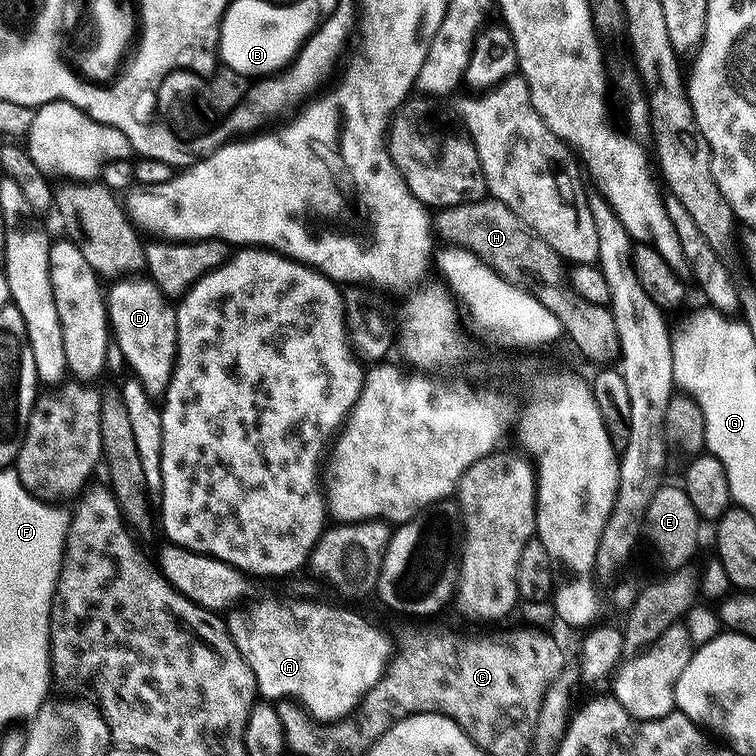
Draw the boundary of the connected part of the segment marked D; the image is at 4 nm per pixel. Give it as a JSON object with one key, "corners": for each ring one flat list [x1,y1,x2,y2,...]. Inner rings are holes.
{"corners":[[136,274,115,281,113,288,109,287,106,292,108,301,108,323,114,344,120,347,124,360,133,377,142,382,144,388,154,398,163,397,168,383,172,377,172,371,176,365,176,343,178,342,178,326,176,325,176,304,164,295,154,281,141,278]]}

